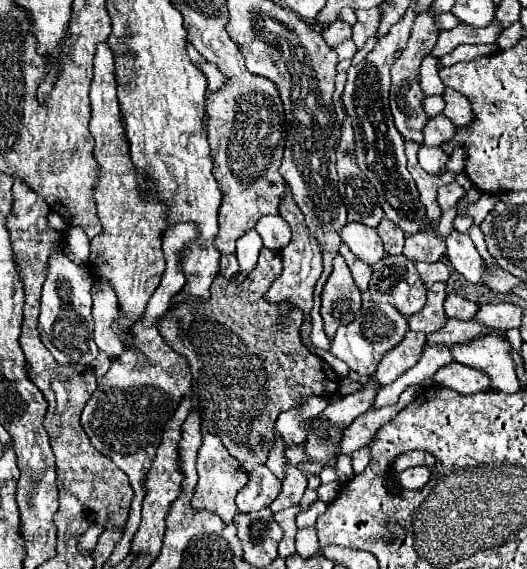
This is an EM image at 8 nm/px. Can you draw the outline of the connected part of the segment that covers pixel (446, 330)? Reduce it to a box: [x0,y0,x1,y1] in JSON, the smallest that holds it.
[427,318,489,346]

